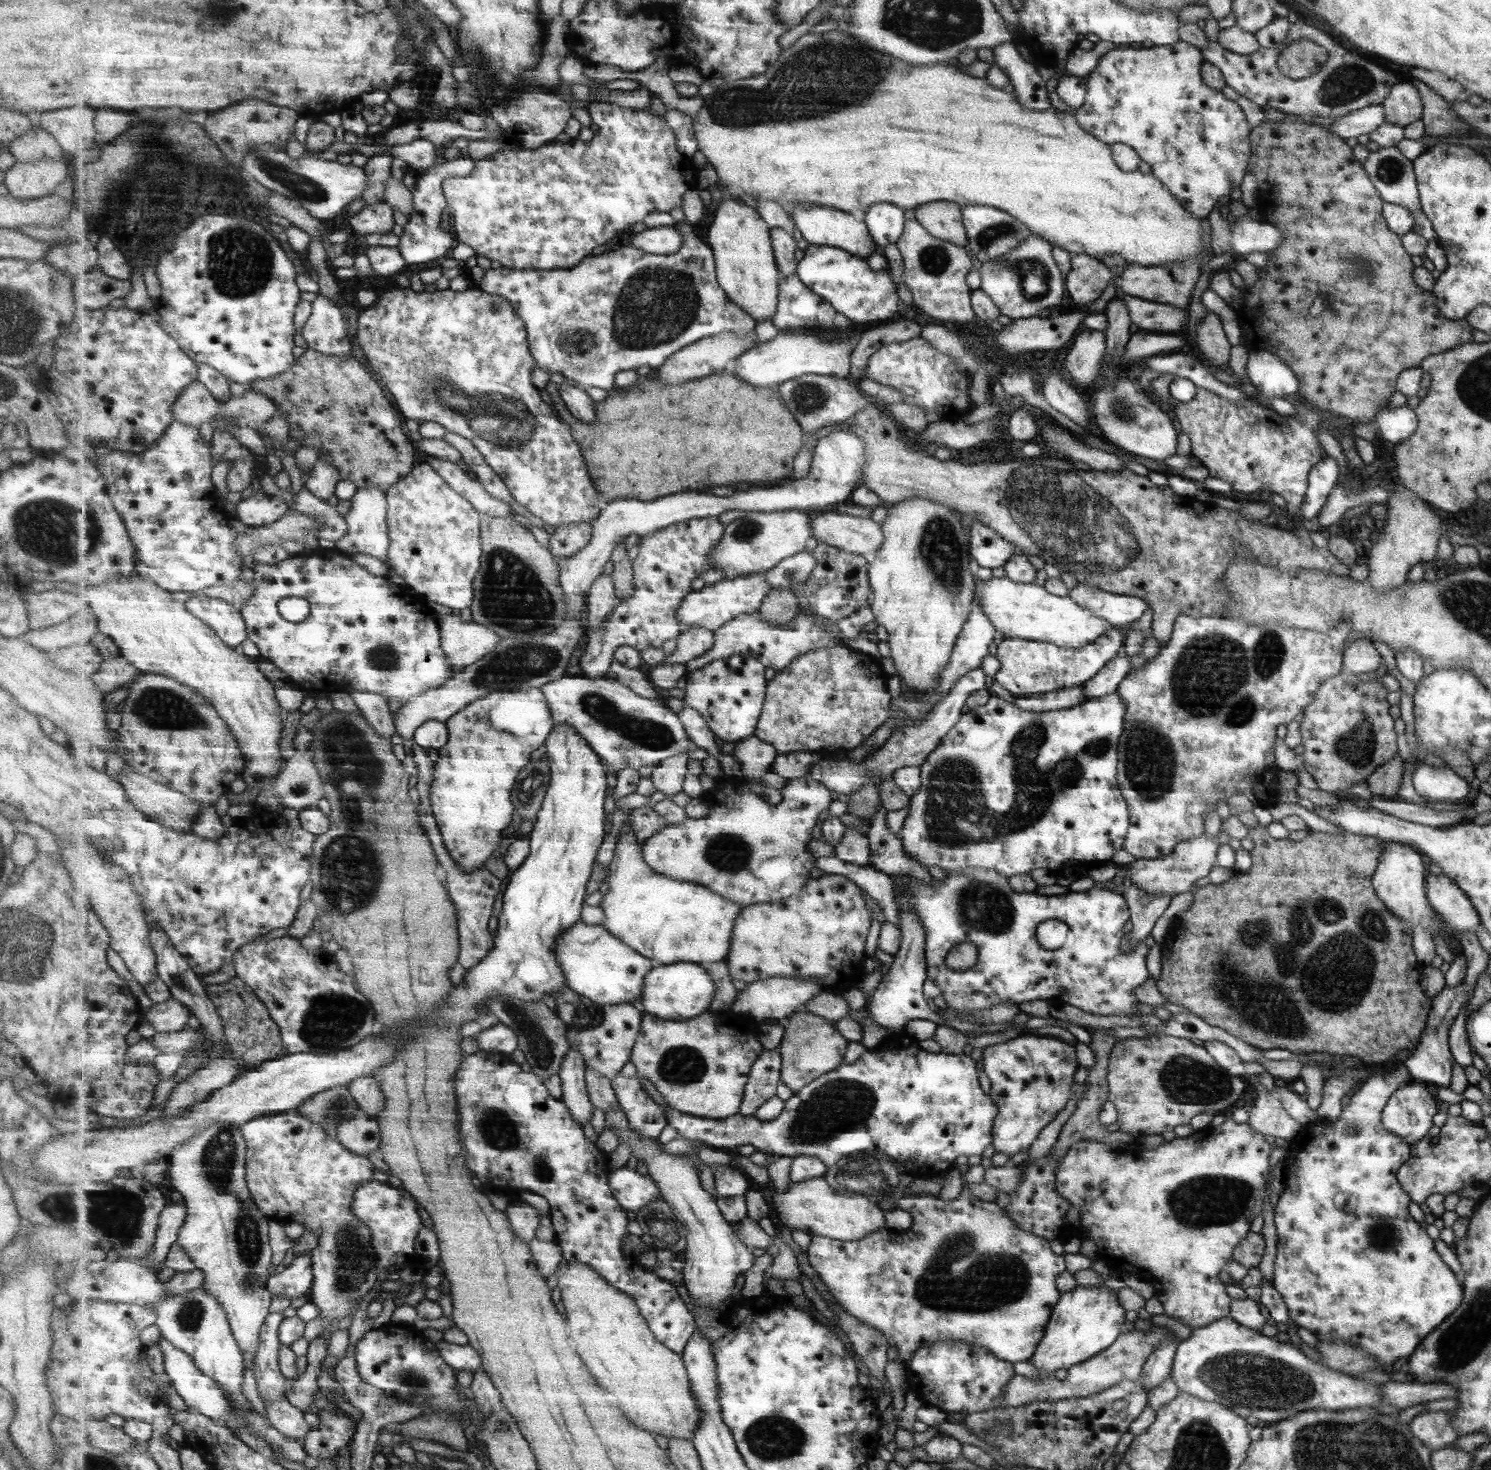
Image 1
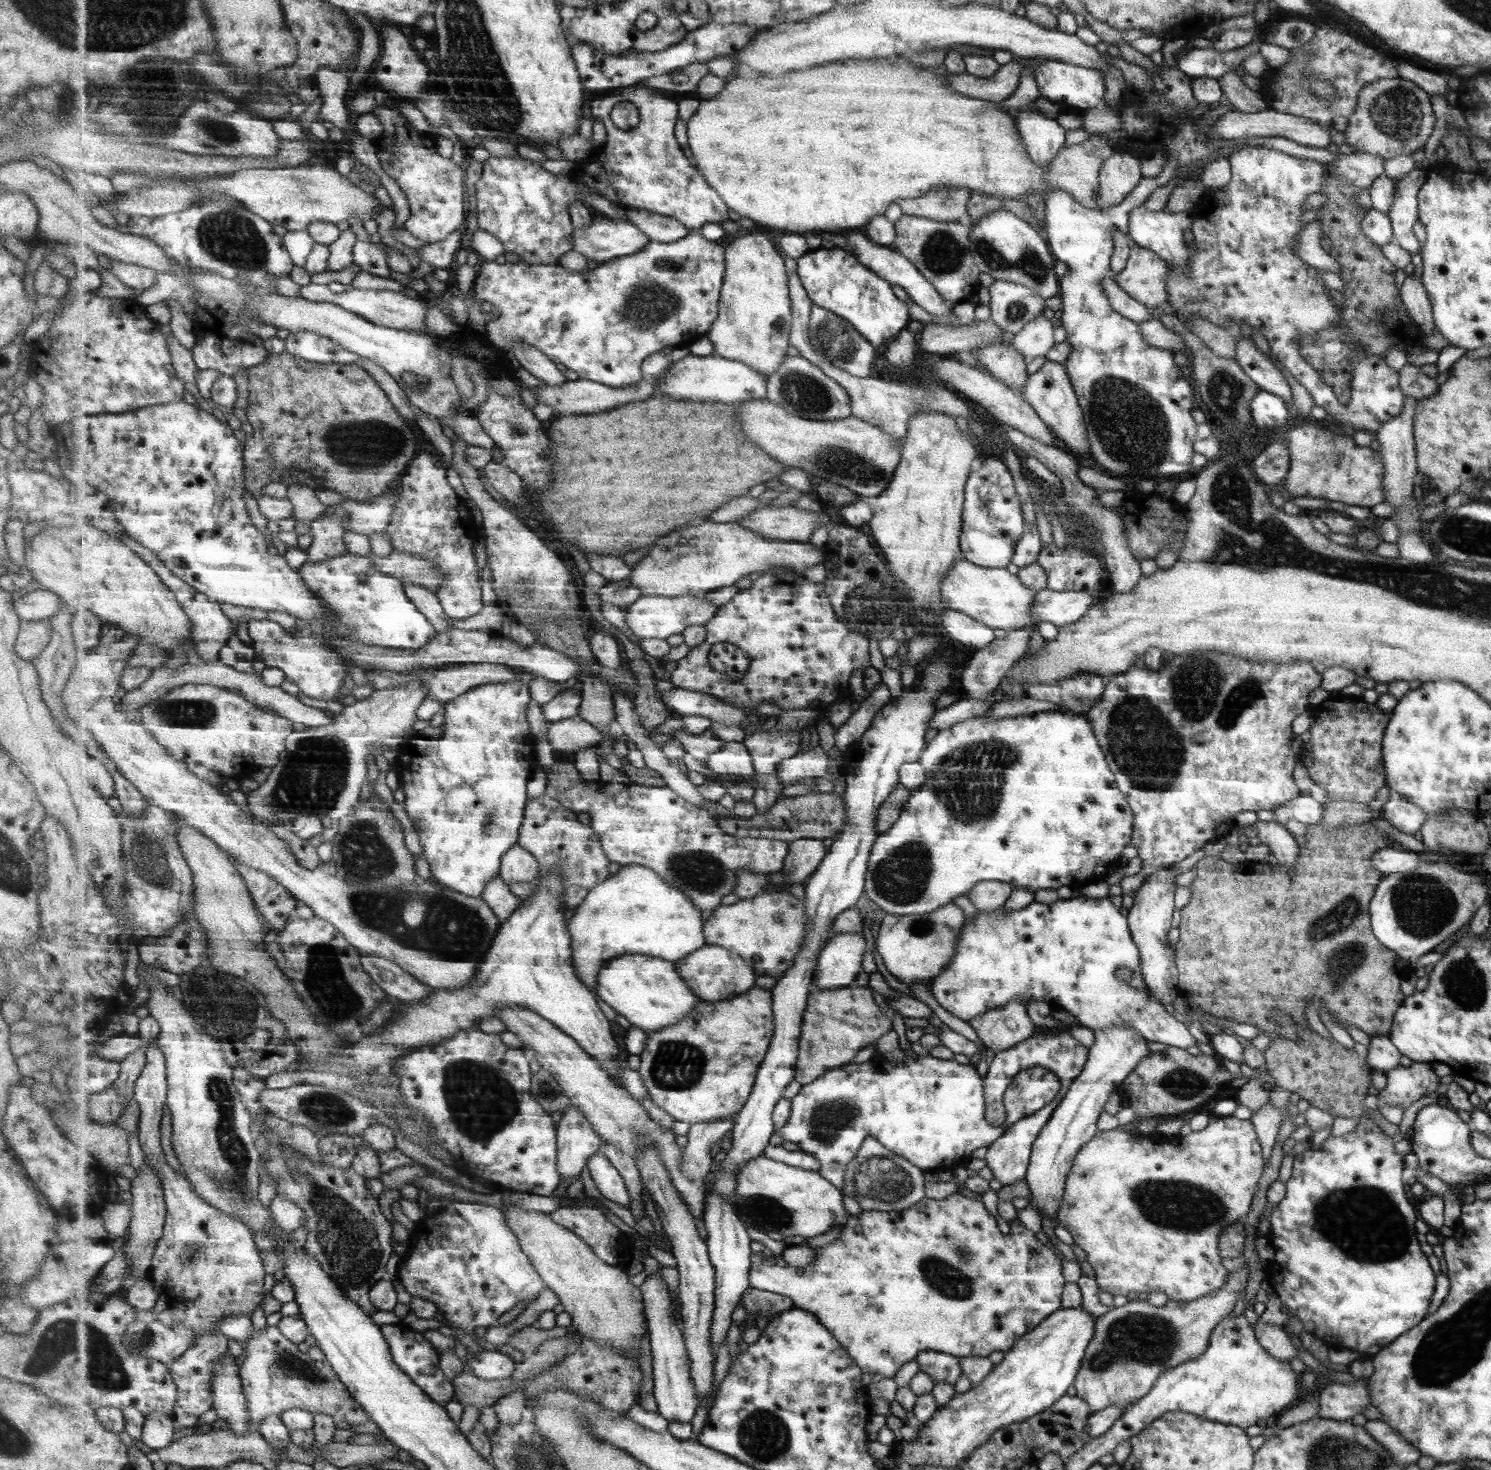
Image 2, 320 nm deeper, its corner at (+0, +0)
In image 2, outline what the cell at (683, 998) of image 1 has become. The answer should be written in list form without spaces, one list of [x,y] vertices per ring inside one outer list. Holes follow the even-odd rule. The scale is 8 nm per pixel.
[[[717,945],[704,946],[676,961],[676,965],[681,976],[688,982],[690,990],[693,989],[702,1001],[731,1000],[752,990],[757,982],[757,969],[744,956]]]

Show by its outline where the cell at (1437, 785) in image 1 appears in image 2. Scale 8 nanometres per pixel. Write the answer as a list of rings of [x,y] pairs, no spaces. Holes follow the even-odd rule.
[[[1392,791],[1382,805],[1380,814],[1393,828],[1408,835],[1413,835],[1420,830],[1421,823],[1425,821],[1420,808]]]

